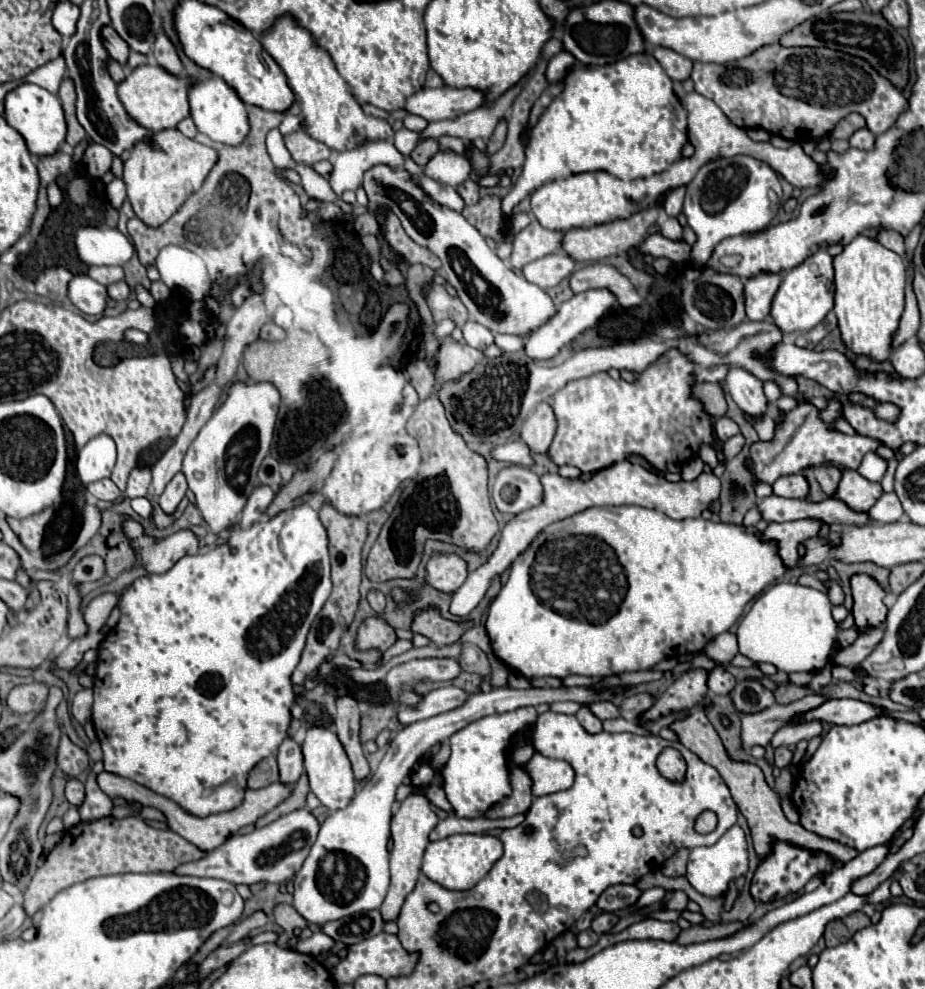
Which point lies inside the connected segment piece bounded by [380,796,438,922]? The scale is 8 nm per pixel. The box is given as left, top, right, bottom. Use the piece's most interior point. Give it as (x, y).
(414, 820)

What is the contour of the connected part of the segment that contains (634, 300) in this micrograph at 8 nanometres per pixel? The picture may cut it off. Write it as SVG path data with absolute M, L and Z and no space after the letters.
M588 264L570 276L570 290L574 294L594 288L610 288L618 296L618 304L622 308L634 308L642 304L642 298L634 290L632 282L608 264Z

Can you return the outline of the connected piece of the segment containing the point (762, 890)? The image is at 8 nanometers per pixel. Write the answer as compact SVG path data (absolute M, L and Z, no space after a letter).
M776 842L772 854L766 856L760 862L760 866L758 866L758 870L756 870L754 878L752 878L750 892L760 902L770 902L770 900L776 900L776 898L784 898L790 892L798 892L816 874L830 874L832 868L834 868L834 864L822 852L814 854L810 850L798 850L798 846Z

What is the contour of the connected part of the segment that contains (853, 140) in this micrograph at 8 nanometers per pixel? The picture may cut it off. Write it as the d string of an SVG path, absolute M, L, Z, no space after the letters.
M862 128L862 130L856 130L848 142L850 142L850 146L860 148L860 150L872 150L874 148L874 134L868 128Z

